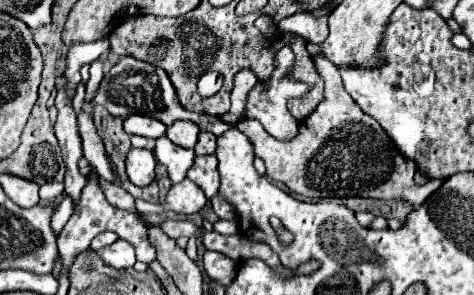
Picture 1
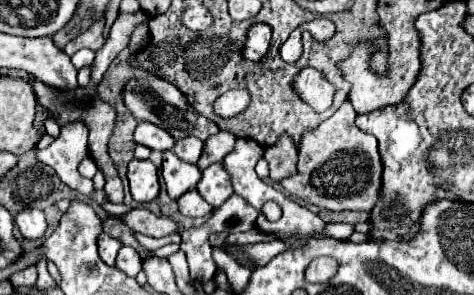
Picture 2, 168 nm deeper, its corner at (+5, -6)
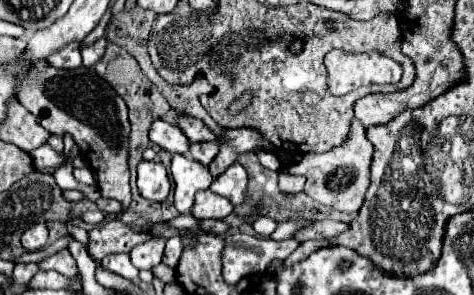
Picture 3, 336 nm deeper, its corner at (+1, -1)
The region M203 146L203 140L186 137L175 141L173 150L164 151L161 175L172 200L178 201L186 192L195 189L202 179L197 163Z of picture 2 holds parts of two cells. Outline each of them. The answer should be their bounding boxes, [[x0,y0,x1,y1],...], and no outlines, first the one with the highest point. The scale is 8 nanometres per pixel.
[[173,137,204,165],[161,150,202,201]]

